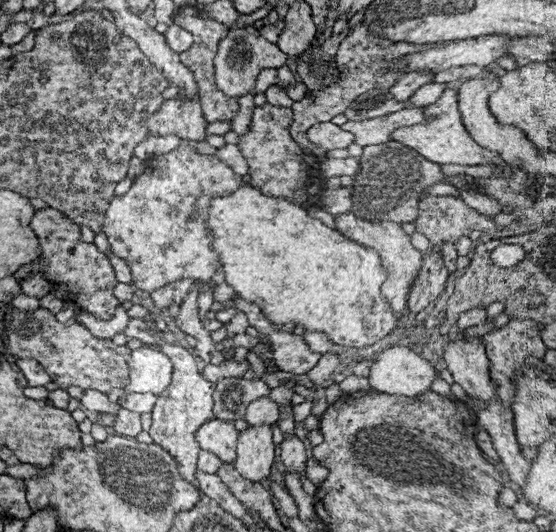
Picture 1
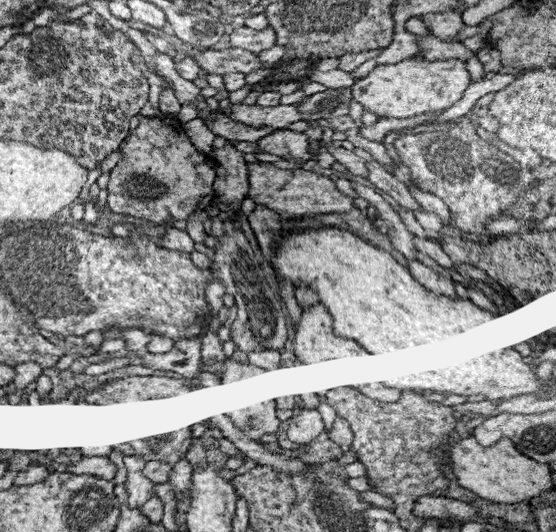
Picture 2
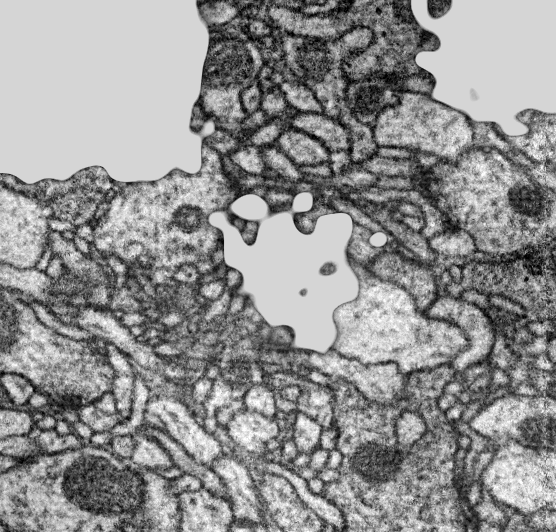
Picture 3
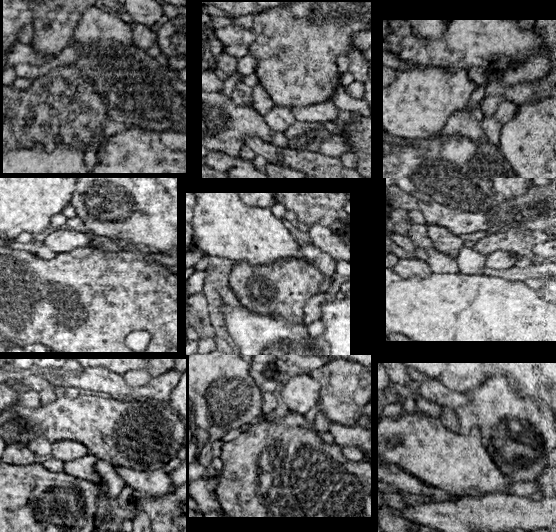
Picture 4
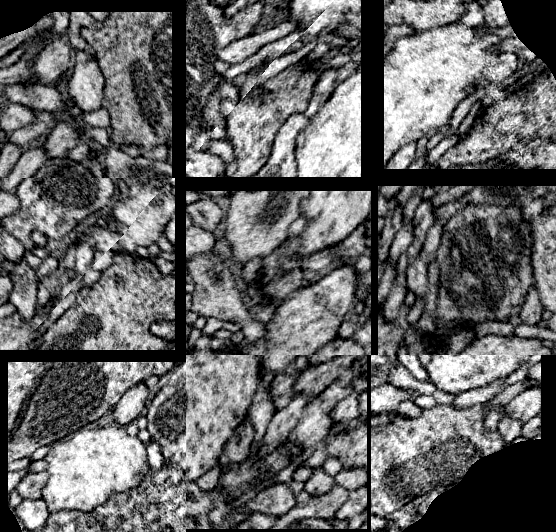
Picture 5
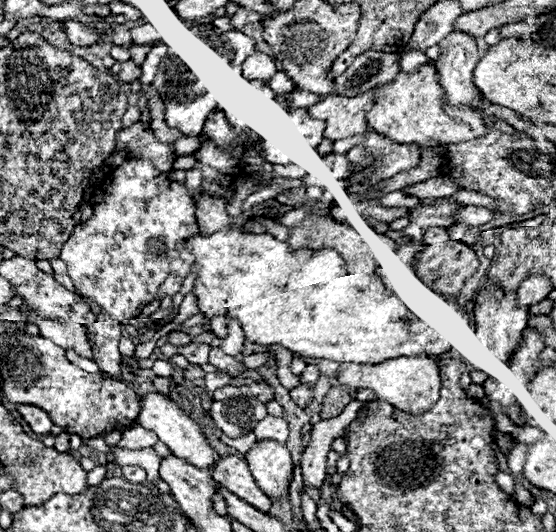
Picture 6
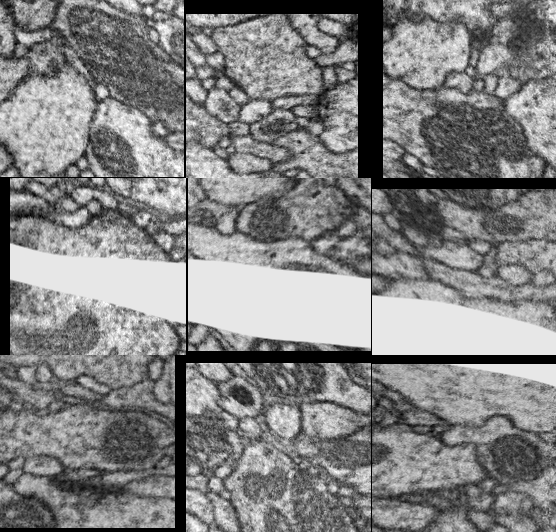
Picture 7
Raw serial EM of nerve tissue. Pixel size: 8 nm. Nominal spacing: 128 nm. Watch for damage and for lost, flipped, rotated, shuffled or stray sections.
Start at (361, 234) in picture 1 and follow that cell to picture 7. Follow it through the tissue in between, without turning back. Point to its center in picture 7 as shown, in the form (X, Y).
(231, 178)

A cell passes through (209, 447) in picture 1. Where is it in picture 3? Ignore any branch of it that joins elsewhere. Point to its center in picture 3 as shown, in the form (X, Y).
(246, 507)

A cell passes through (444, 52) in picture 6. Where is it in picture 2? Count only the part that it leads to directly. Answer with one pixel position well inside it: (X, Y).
(445, 25)

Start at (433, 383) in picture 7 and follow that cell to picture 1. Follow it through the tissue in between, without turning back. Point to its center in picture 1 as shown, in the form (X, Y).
(298, 273)

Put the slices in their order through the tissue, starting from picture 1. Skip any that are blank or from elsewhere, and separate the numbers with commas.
1, 6, 3, 2, 5, 4, 7

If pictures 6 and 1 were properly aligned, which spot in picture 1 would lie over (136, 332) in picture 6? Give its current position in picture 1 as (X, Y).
(139, 300)

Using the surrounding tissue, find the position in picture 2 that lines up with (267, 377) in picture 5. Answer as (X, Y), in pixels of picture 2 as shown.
(215, 154)

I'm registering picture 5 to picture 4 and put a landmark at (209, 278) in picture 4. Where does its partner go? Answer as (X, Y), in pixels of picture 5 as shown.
(224, 323)

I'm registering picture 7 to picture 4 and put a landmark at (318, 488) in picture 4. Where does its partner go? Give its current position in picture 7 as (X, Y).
(312, 515)

